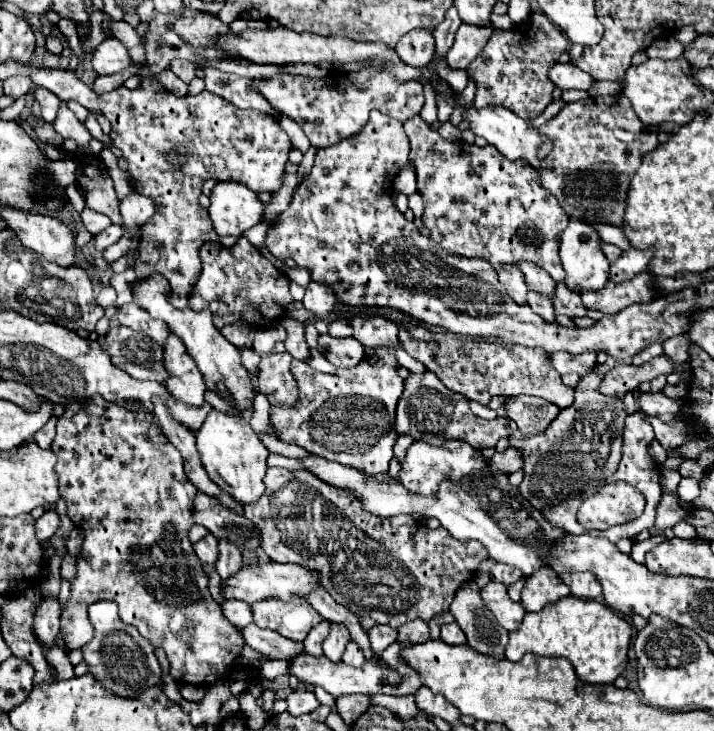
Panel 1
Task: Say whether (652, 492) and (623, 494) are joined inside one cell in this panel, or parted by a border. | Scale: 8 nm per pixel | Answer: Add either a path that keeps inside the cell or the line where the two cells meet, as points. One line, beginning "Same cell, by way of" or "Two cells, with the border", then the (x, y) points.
Two cells, with the border (591, 532), (593, 530), (603, 531), (604, 529), (636, 520), (644, 512), (646, 500), (643, 493), (637, 487), (632, 487), (631, 483), (611, 480)

